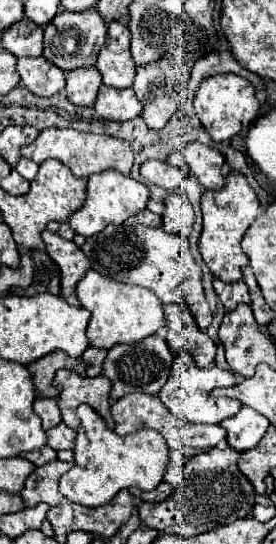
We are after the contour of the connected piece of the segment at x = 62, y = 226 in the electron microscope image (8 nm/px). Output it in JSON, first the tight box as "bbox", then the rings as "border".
{"bbox":[46,221,76,241],"border":[[[52,221],[52,223],[48,223],[48,225],[46,225],[46,229],[48,229],[48,231],[58,233],[60,237],[64,237],[64,239],[68,239],[68,241],[72,241],[72,237],[76,235],[68,223],[54,223],[54,221]]]}

